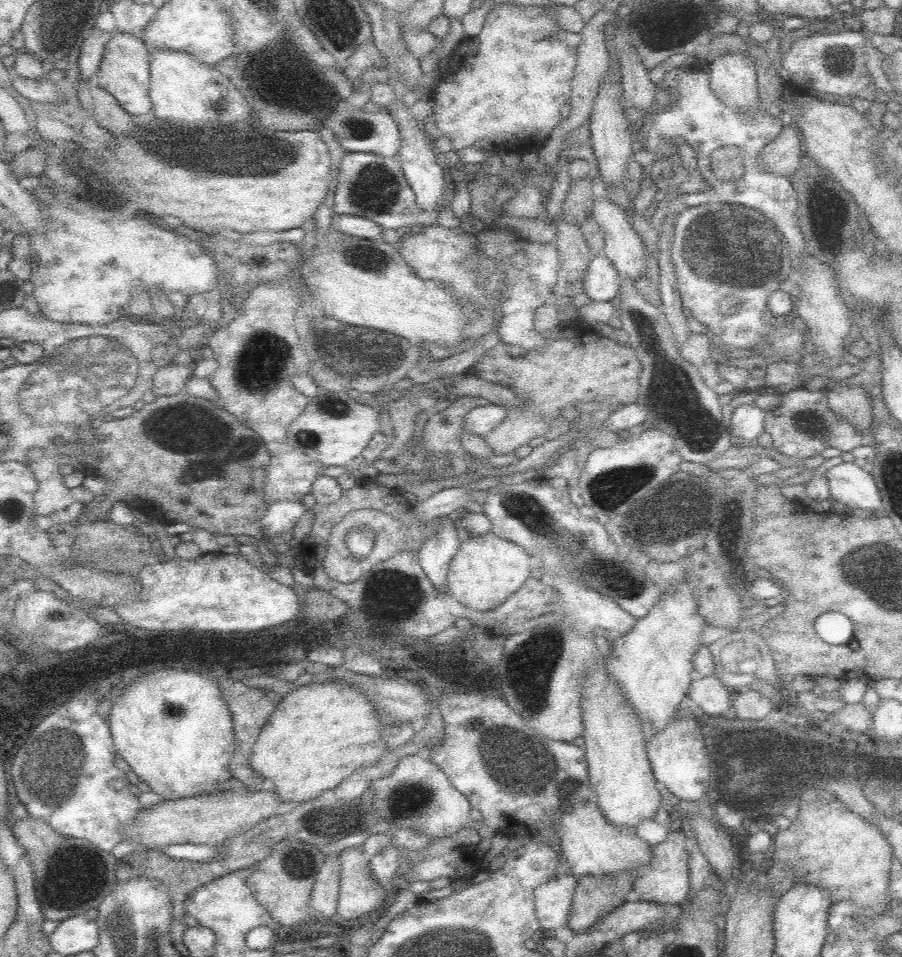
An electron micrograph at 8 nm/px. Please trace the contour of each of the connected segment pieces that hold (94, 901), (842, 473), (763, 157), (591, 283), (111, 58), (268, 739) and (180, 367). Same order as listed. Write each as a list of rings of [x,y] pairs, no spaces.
[[[34,816],[18,820],[12,830],[18,844],[26,850],[30,862],[34,864],[34,888],[46,920],[64,922],[78,916],[78,912],[98,908],[98,904],[102,904],[104,898],[114,890],[118,868],[114,854],[102,852],[98,846],[86,840],[60,836],[48,822]]]
[[[842,462],[830,468],[824,476],[828,478],[832,498],[840,504],[848,504],[852,512],[862,508],[868,516],[882,514],[882,494],[872,472],[854,462]]]
[[[786,126],[780,136],[766,144],[760,152],[760,164],[764,170],[780,174],[780,176],[792,176],[796,168],[802,162],[802,150],[800,150],[800,134],[792,130],[792,126]]]
[[[598,252],[588,266],[584,278],[584,294],[592,302],[616,302],[620,294],[620,274],[616,266],[606,258],[604,252]]]
[[[114,32],[112,40],[106,44],[104,58],[100,62],[96,80],[100,88],[112,94],[112,98],[120,104],[124,112],[128,112],[132,118],[140,118],[152,112],[152,100],[150,100],[150,48],[144,44],[144,40],[132,36]]]
[[[314,680],[308,686],[290,690],[284,696],[284,700],[276,706],[276,710],[268,716],[268,724],[262,728],[262,734],[252,748],[250,764],[254,772],[258,772],[264,778],[270,778],[276,784],[274,794],[280,798],[280,802],[288,804],[306,802],[310,798],[320,796],[324,790],[336,788],[358,768],[380,764],[378,760],[382,760],[384,754],[384,724],[380,720],[380,714],[376,712],[376,706],[368,702],[368,694],[350,684]]]
[[[174,362],[170,366],[164,366],[152,378],[152,392],[156,394],[156,398],[174,396],[186,386],[186,382],[192,378],[192,374],[194,374],[194,370],[188,364]]]

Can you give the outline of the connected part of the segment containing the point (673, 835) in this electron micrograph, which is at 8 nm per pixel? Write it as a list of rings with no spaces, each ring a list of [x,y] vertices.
[[[670,832],[664,842],[652,848],[650,864],[642,866],[636,872],[636,884],[632,890],[638,892],[640,898],[648,900],[650,904],[666,904],[676,906],[684,904],[688,898],[688,884],[690,884],[690,866],[688,866],[688,844],[682,832]]]

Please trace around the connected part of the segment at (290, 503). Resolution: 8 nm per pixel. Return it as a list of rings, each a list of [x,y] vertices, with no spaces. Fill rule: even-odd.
[[[278,500],[272,506],[268,506],[264,518],[260,520],[264,534],[270,538],[280,538],[284,534],[288,534],[290,530],[294,530],[298,518],[304,514],[304,506],[302,502],[296,500]]]

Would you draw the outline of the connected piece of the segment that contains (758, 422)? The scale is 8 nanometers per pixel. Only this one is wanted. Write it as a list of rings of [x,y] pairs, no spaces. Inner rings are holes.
[[[742,404],[734,410],[732,420],[728,422],[728,432],[736,442],[752,444],[756,440],[764,440],[764,420],[766,420],[766,410],[760,410],[756,404]]]

